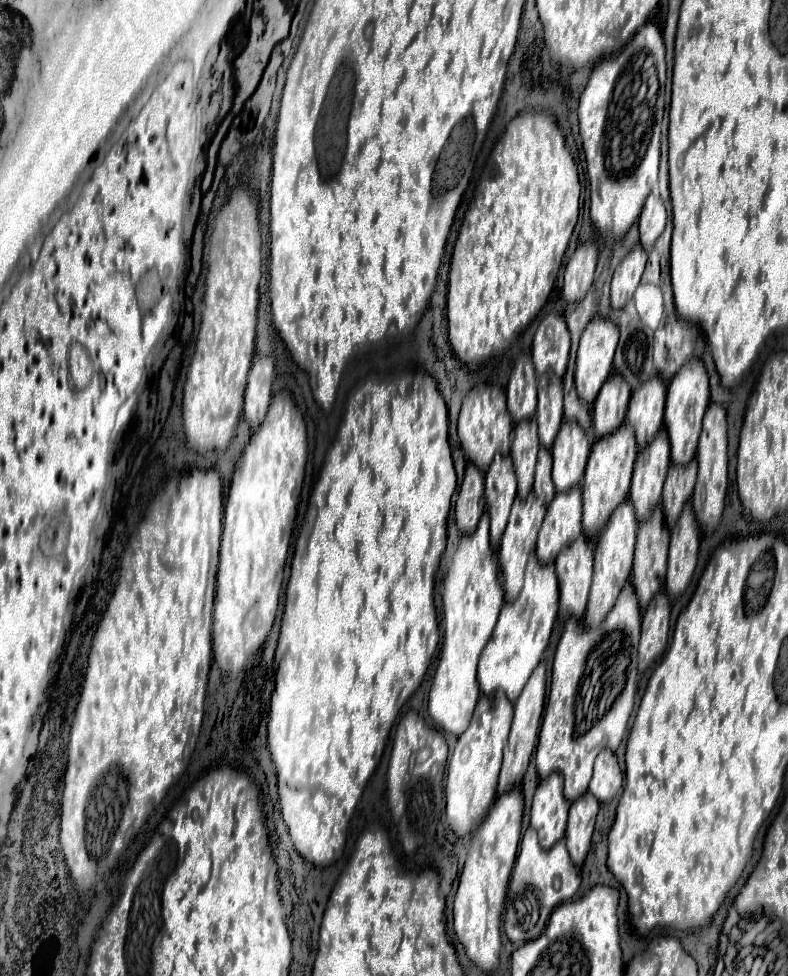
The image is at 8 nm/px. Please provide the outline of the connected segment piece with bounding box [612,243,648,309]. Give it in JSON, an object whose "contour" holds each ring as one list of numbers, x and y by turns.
{"contour":[[638,243,616,267,614,277,612,277,612,307,614,309,624,307,624,303,632,299,632,295,640,283,640,277,644,273,646,257,648,255,646,255,644,247]]}

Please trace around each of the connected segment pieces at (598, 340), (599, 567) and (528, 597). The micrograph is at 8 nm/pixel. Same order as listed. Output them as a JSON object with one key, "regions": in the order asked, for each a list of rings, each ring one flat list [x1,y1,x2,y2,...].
{"regions":[[[600,315,590,319,580,337,574,381,580,399,588,401,590,405,594,403,602,383,612,373,612,362,618,345,616,337,616,323]],[[626,499,614,509,612,517,608,519,608,523,602,529,602,533,598,537,598,543,596,543,594,575,592,575,592,587,590,587,590,599,588,599,588,607,586,607,584,625,588,625,588,627,600,625,600,621,608,615,608,611,616,603,616,597,618,597,620,589,628,583,630,571,632,571,636,529,638,529,638,521,636,521,636,515,634,515,634,507,632,507,630,499]],[[536,553,530,555,526,567,526,579,520,595,512,603,504,603,496,627,492,631,490,641,486,643,480,661,478,661,478,683,484,695,492,695,500,689,508,701,516,701,524,681,532,675,536,665,542,659,544,649,548,647,548,639,558,617,560,605,560,589,556,579,556,569,552,563,542,565]]]}

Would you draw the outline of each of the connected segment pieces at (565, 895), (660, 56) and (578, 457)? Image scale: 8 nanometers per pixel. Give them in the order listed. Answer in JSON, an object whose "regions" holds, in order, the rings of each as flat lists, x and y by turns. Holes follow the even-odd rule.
{"regions":[[[528,829,524,833,520,849,520,855,514,863,510,885,508,885,508,895,506,895,506,911,504,911,504,933,512,943,518,941,532,941,542,935,548,917,554,907,560,903,572,899,572,895,580,887,580,875,578,867,570,861,568,851,566,851,566,841,560,839,552,849,542,849,538,845,538,837,534,829],[532,899,532,901,530,901]],[[648,21,644,23,636,35,630,39,626,47,622,47,618,53,612,53,604,57,594,69,588,79,588,85,582,93,582,107,578,105,578,119,580,119,580,135,584,141,584,153,586,153,586,165,588,165,588,177,590,177,590,217,594,227,606,235,606,231,612,233,612,237,624,237,624,233,630,229,632,223,638,221,640,209,644,205,644,199,652,191,652,187,658,183,658,163,660,163,660,127,662,127,662,117,664,117,664,83,666,83,666,63,664,63,664,41,660,35,660,29,656,23]],[[564,419,556,441,552,445,552,481,556,491,570,489,578,485,584,477,584,465,590,453,590,443,584,435,584,429,576,421]]]}

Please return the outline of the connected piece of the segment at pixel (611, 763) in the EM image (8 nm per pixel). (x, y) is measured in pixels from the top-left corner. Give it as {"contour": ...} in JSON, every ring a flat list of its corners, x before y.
{"contour":[[604,749,594,763,594,775,590,781,588,791,598,799,598,801,610,801,620,789,622,789,622,771,618,767,616,755,610,749]]}

